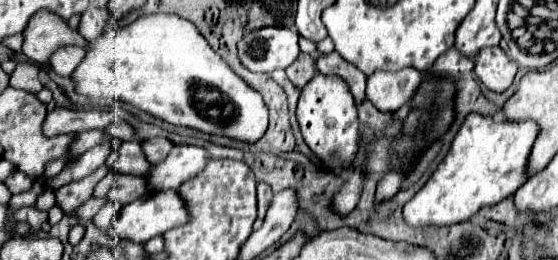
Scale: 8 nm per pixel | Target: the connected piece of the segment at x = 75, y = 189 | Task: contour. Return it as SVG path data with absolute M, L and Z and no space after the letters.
M105 165L97 168L93 174L77 180L77 182L71 182L69 186L61 188L55 192L57 205L64 209L65 214L70 214L79 208L84 202L92 198L93 188L97 186L97 182L107 176L107 168Z

